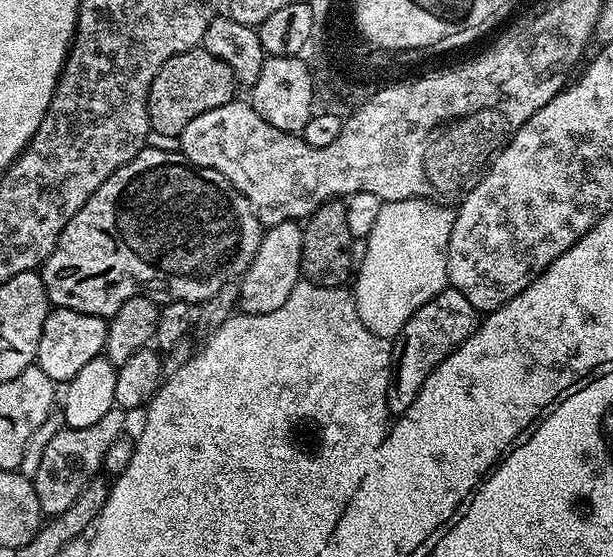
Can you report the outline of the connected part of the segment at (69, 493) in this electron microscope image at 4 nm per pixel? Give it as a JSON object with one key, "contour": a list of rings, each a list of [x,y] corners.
{"contour":[[[114,409],[107,412],[95,425],[87,425],[87,429],[65,427],[57,431],[45,443],[41,451],[41,460],[37,463],[37,472],[31,478],[35,485],[35,497],[39,497],[42,516],[52,517],[71,509],[75,505],[75,497],[102,470],[103,460],[111,441],[115,441],[126,430],[126,412]]]}

